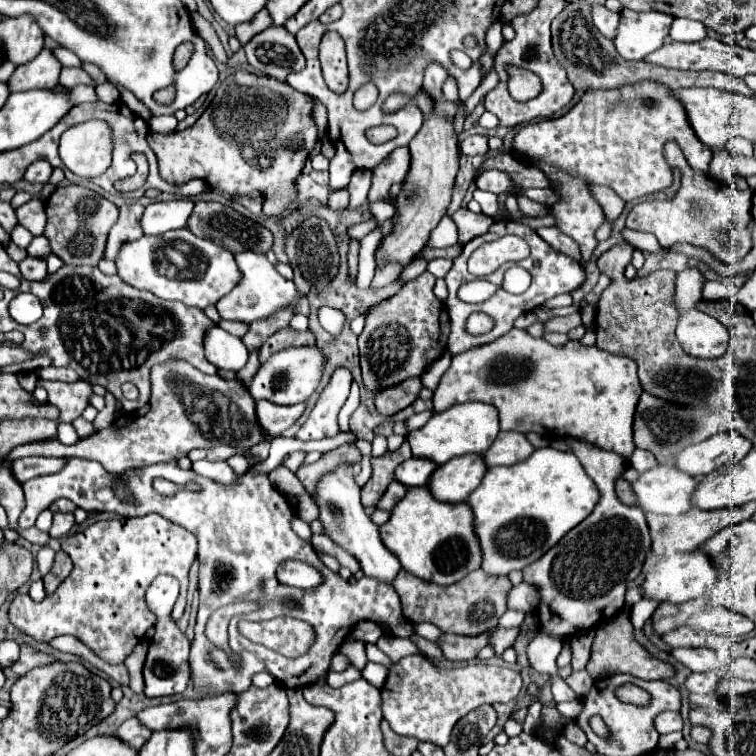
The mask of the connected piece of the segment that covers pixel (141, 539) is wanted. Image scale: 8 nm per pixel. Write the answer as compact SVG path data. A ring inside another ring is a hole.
M149 513L143 517L97 521L95 525L65 537L61 547L69 553L73 571L59 589L41 603L33 601L29 595L17 595L9 605L9 621L21 633L37 641L73 635L105 663L123 663L145 631L157 623L145 603L145 591L161 573L173 575L181 583L181 593L171 615L175 621L183 615L189 569L197 557L197 539L191 531L165 521L165 517L157 513Z

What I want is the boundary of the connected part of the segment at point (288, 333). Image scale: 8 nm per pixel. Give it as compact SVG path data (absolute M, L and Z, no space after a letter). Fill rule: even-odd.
M285 327L263 343L263 347L259 349L259 359L261 359L261 363L265 363L265 359L269 359L269 355L273 355L285 347L305 347L305 345L313 345L313 343L315 343L313 333L309 333L309 331L297 333L289 327Z

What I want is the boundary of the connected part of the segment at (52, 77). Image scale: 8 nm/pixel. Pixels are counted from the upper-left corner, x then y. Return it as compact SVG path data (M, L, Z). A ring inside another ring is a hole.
M43 49L27 65L19 65L7 81L11 93L29 89L53 89L59 83L61 63L53 57L49 49Z

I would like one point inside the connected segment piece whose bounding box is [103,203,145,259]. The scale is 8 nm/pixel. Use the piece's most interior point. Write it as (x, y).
(126, 229)

